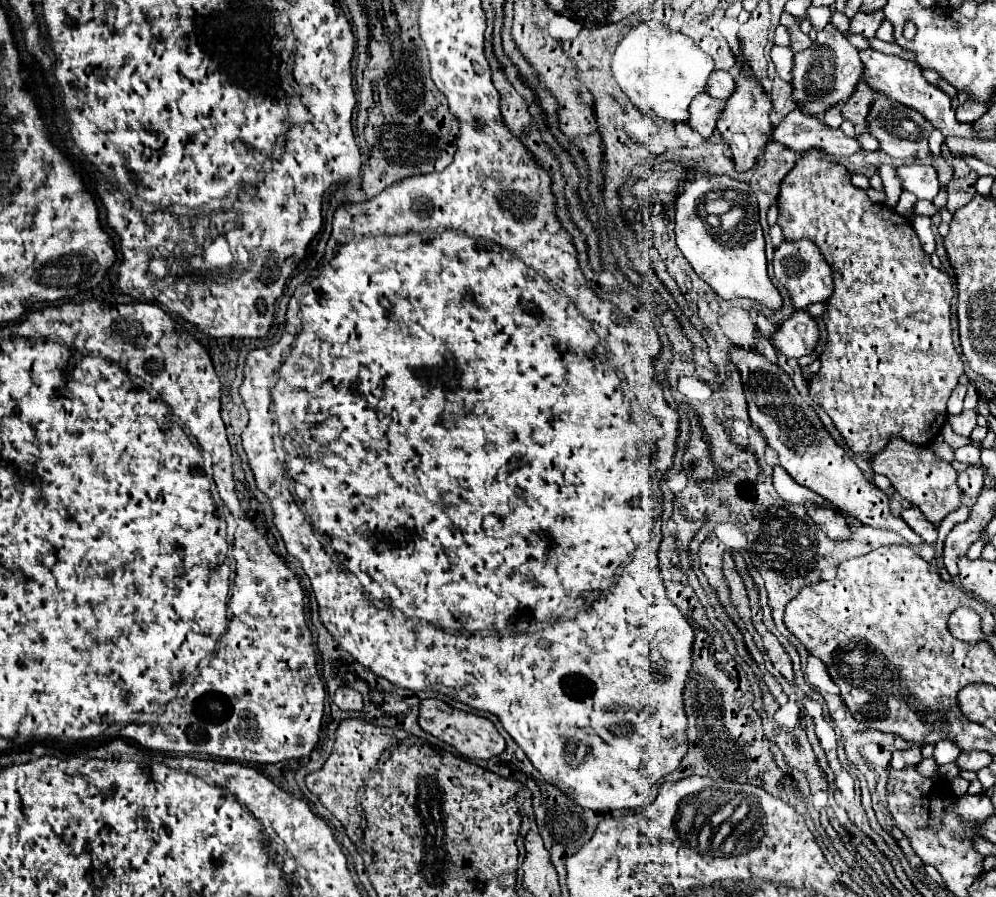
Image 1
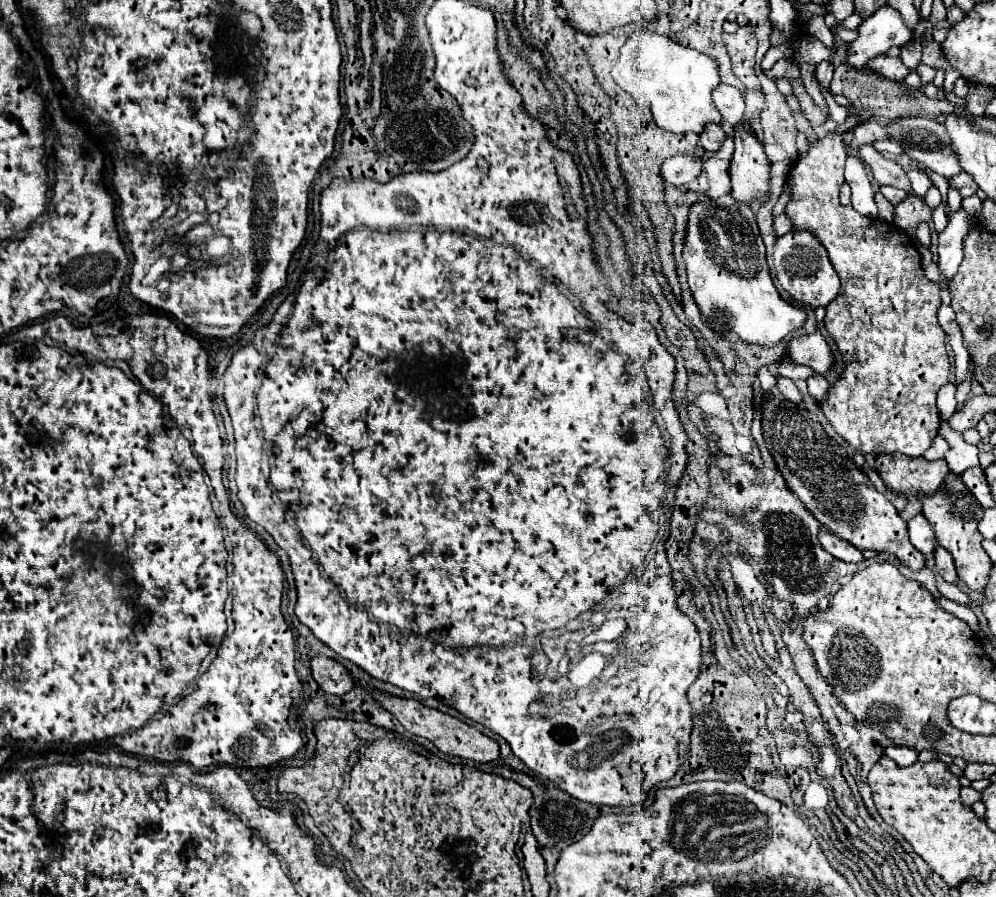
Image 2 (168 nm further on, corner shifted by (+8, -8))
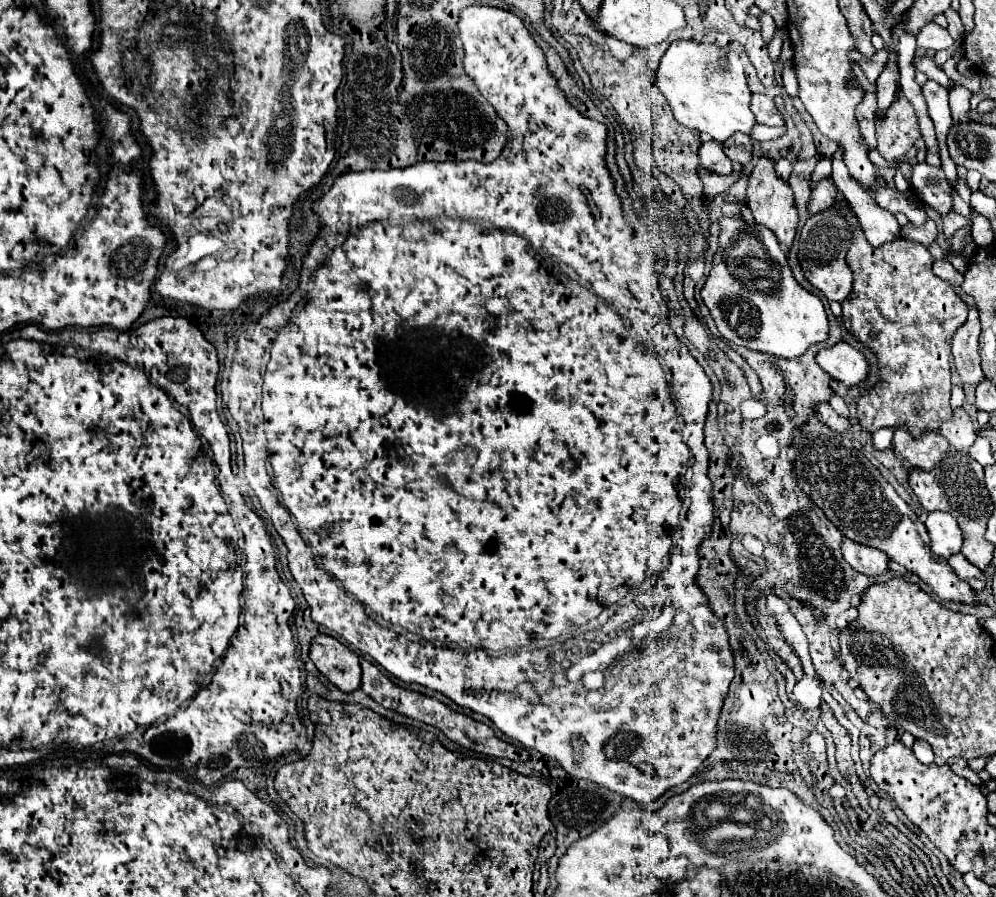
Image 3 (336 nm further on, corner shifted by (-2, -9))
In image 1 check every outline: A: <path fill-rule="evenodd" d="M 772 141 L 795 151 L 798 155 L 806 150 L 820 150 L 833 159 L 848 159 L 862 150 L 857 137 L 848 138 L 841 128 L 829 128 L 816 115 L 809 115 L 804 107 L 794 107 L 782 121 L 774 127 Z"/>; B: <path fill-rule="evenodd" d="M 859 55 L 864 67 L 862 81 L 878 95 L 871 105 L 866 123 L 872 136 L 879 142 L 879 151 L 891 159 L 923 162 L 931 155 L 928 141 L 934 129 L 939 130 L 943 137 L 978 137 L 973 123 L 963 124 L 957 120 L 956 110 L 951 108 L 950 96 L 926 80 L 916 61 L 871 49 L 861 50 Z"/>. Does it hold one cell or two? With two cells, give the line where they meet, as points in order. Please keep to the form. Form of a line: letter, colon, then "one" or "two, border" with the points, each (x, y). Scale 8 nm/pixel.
A: one
B: two, border (878, 95), (889, 97), (916, 109), (924, 115), (934, 128)

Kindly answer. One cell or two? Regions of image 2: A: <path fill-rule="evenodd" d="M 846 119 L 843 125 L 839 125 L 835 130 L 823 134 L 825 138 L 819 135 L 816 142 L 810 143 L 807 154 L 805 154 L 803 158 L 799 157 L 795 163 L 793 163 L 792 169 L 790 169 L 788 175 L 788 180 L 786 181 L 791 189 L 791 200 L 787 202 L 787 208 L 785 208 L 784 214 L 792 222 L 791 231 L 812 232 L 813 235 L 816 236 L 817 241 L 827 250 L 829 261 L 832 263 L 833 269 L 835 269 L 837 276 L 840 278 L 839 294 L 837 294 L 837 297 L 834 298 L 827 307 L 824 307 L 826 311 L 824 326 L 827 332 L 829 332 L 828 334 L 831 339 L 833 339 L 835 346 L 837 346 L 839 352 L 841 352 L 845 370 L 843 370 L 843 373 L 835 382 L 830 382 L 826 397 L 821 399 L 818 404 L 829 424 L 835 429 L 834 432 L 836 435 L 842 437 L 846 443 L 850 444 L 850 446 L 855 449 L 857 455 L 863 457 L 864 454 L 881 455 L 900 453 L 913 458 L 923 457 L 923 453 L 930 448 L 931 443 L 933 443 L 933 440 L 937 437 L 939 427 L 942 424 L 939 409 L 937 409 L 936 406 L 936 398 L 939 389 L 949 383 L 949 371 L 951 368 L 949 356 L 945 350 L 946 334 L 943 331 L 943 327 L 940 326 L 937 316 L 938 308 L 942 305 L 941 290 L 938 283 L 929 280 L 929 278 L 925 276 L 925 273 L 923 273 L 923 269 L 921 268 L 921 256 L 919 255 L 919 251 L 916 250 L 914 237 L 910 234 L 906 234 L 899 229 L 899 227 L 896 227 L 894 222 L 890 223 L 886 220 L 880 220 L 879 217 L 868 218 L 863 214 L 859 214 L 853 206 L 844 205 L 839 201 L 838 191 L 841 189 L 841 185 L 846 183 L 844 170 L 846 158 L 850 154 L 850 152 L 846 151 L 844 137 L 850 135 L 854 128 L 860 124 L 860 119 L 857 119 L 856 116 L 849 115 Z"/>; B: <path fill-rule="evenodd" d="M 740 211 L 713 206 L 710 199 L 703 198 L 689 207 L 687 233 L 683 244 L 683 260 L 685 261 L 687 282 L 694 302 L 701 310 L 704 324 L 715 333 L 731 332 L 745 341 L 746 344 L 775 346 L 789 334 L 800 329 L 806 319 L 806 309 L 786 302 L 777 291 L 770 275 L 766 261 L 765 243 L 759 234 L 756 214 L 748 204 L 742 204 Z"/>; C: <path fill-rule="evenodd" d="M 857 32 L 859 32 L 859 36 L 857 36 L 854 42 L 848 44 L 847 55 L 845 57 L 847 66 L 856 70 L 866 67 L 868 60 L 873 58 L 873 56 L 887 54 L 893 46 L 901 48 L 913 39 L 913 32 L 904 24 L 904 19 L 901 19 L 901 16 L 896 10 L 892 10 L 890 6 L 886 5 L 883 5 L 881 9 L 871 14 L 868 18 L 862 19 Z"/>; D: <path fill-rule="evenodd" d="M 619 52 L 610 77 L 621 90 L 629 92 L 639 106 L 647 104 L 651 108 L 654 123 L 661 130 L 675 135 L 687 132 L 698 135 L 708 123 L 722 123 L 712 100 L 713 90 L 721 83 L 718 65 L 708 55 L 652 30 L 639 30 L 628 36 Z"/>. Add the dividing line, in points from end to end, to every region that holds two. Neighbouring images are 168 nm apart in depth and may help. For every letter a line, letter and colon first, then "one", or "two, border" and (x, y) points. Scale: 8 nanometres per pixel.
A: one
B: one
C: one
D: one

